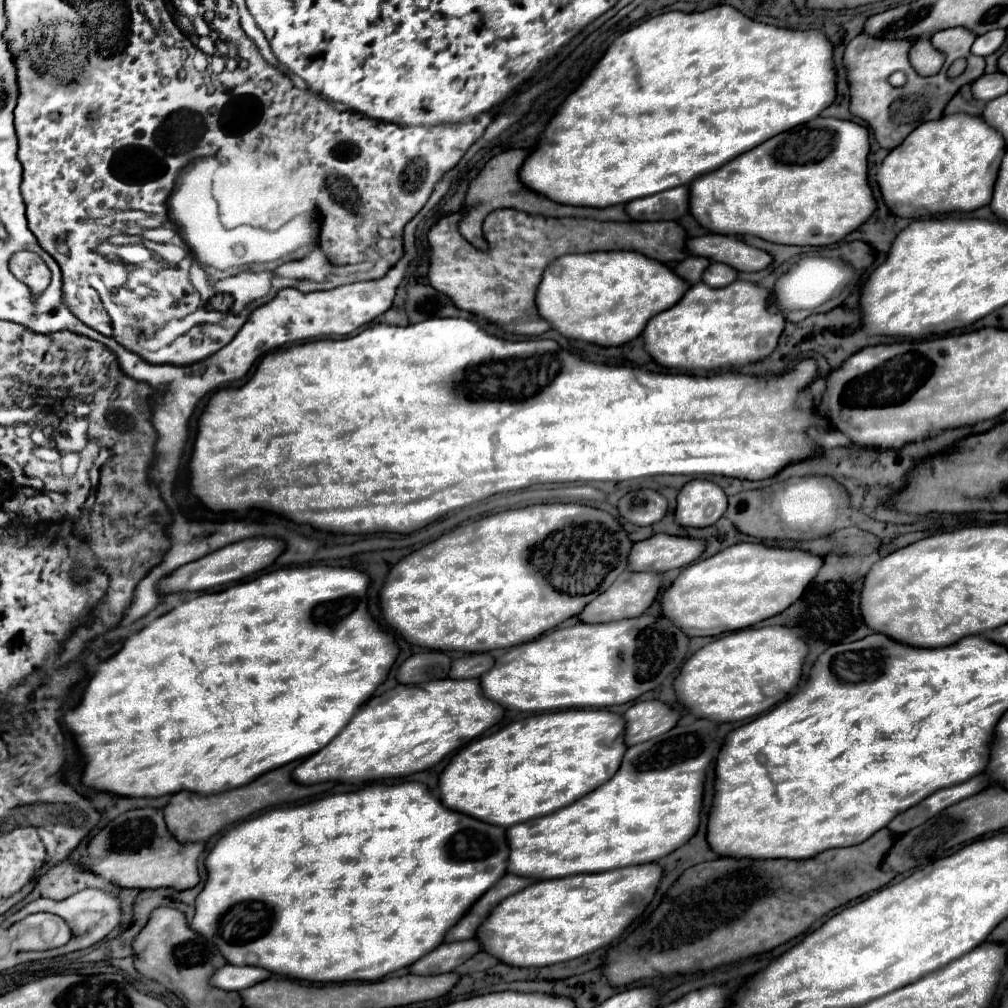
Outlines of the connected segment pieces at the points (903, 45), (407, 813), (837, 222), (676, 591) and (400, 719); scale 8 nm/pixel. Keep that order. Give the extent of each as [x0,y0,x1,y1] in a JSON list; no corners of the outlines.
[[843,26,985,150],[191,782,509,982],[691,118,875,246],[663,542,823,636],[293,678,505,784]]

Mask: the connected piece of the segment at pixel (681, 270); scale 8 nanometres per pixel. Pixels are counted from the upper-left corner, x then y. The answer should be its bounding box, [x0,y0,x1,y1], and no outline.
[675,256,709,284]

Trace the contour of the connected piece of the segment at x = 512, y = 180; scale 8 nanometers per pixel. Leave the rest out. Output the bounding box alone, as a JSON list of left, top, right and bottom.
[459,148,585,248]

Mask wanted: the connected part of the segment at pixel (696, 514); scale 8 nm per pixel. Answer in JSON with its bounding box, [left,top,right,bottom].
[675,480,727,528]

